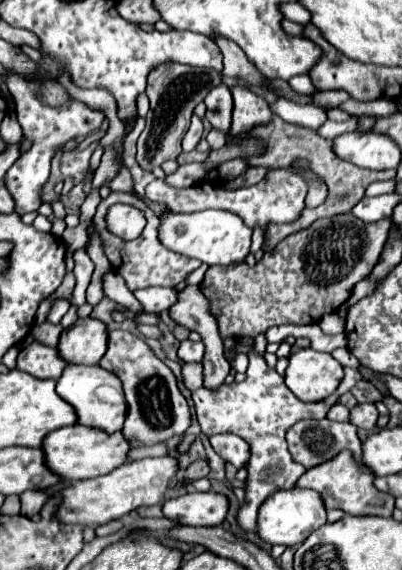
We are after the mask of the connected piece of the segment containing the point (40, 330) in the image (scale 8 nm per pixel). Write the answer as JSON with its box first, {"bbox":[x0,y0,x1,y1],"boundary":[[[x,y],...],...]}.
{"bbox":[31,323,63,347],"boundary":[[[41,323],[41,325],[35,325],[33,331],[31,331],[31,337],[43,345],[49,345],[49,347],[55,347],[57,341],[59,341],[59,335],[61,335],[63,327],[61,325],[51,325],[51,323]]]}

